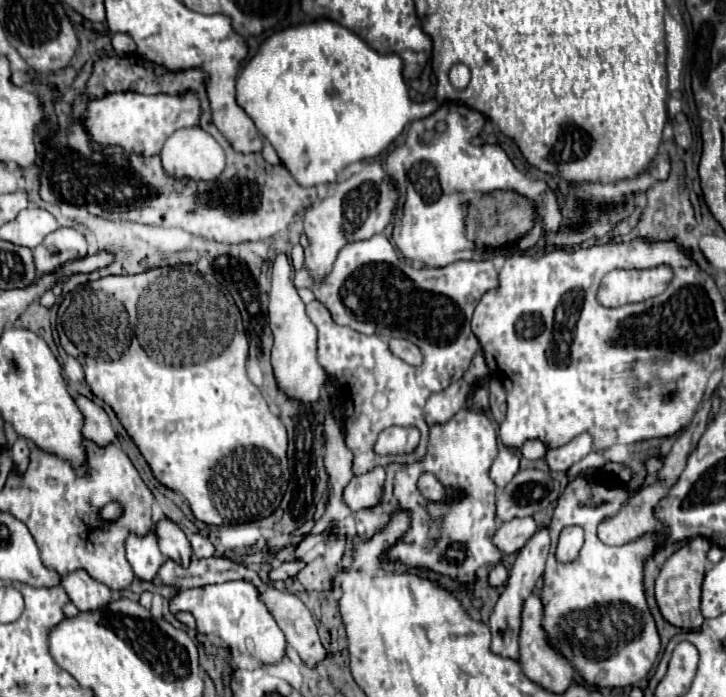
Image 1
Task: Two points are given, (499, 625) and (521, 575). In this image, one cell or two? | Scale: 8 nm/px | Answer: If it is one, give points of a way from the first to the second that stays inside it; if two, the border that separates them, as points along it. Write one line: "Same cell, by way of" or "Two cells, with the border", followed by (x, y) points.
Same cell, by way of (507, 600)

